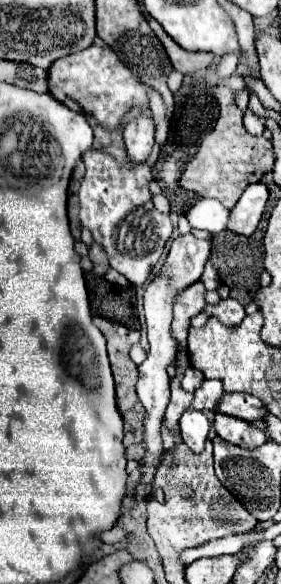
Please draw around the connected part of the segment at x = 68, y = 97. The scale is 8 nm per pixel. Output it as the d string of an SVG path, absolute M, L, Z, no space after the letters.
M93 44L87 50L69 54L57 62L53 62L53 68L47 70L47 84L49 84L49 94L65 104L67 108L89 114L97 120L99 126L105 130L115 130L123 116L131 108L141 108L149 110L149 94L147 86L141 84L131 70L119 60L119 56L109 48L101 44Z

